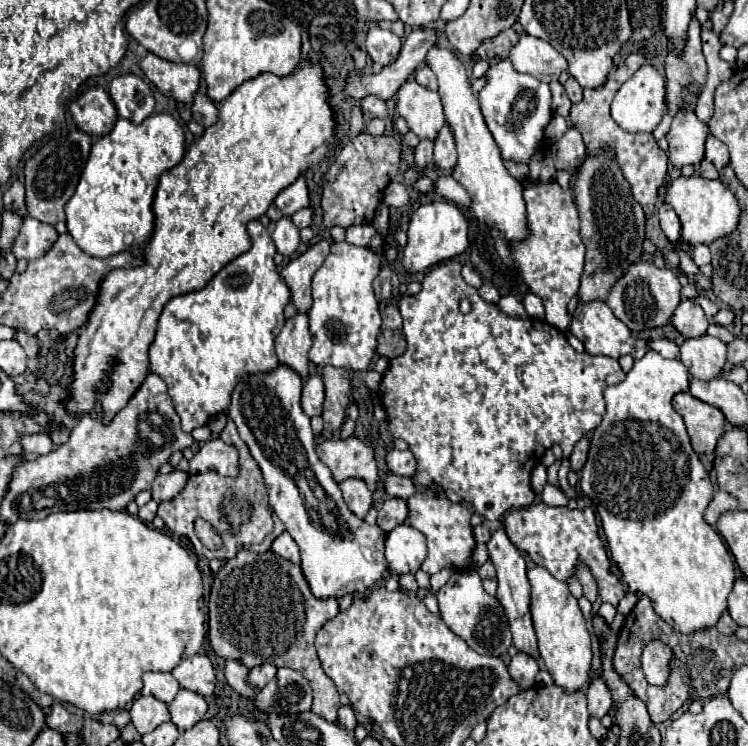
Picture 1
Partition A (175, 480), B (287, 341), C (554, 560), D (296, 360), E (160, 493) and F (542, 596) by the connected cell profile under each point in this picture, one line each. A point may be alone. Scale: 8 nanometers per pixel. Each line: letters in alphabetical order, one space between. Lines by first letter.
A E
B D
C
F

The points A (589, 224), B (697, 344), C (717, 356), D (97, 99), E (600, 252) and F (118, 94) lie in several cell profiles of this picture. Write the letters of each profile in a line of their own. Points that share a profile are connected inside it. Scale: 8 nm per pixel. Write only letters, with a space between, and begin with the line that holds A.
A E
B C
D
F

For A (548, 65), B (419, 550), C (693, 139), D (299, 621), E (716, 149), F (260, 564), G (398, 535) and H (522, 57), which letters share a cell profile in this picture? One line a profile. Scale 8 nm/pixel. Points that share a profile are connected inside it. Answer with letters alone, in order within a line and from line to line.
A H
B G
C
D F
E

